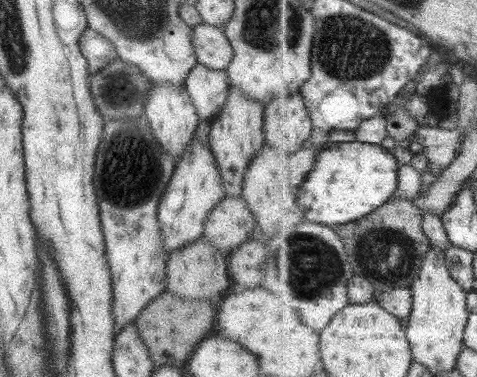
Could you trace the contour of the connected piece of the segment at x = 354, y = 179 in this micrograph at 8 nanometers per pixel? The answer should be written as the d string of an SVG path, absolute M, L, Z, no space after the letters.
M318 139L319 157L313 171L308 175L306 184L298 193L298 205L305 211L308 222L332 227L362 220L395 197L399 189L399 164L397 158L382 145L371 145L363 141L329 142Z

